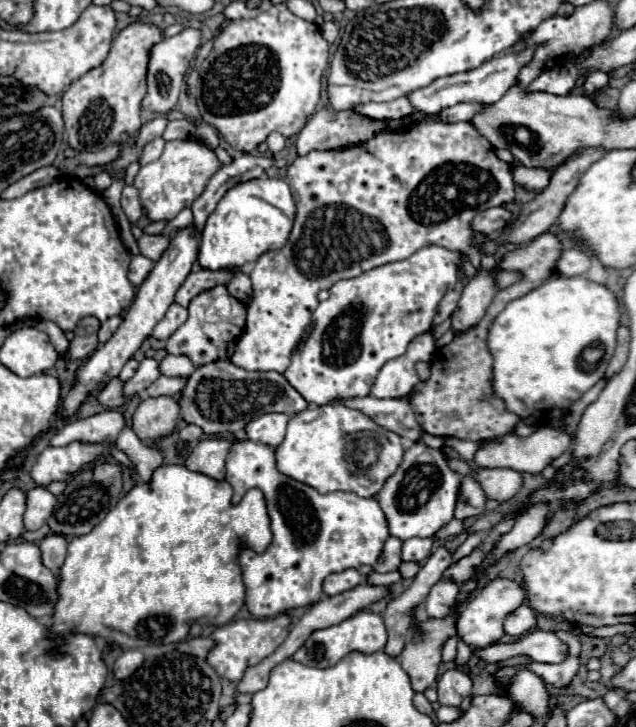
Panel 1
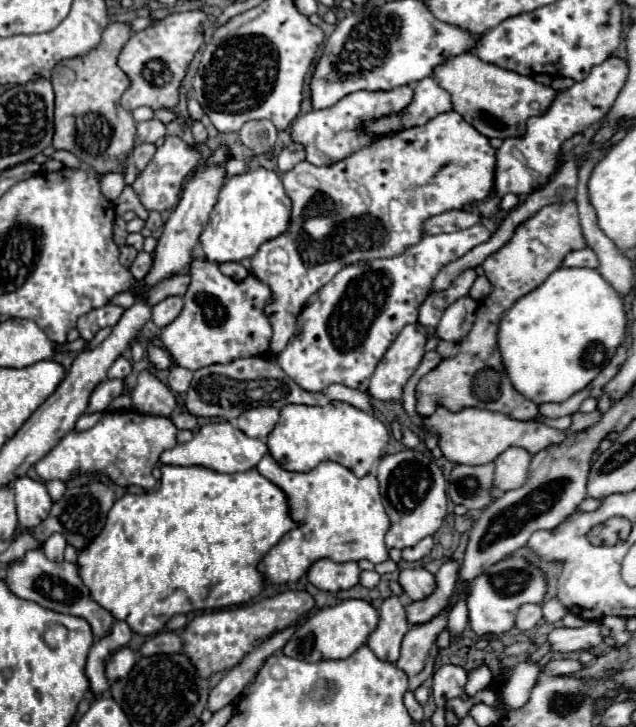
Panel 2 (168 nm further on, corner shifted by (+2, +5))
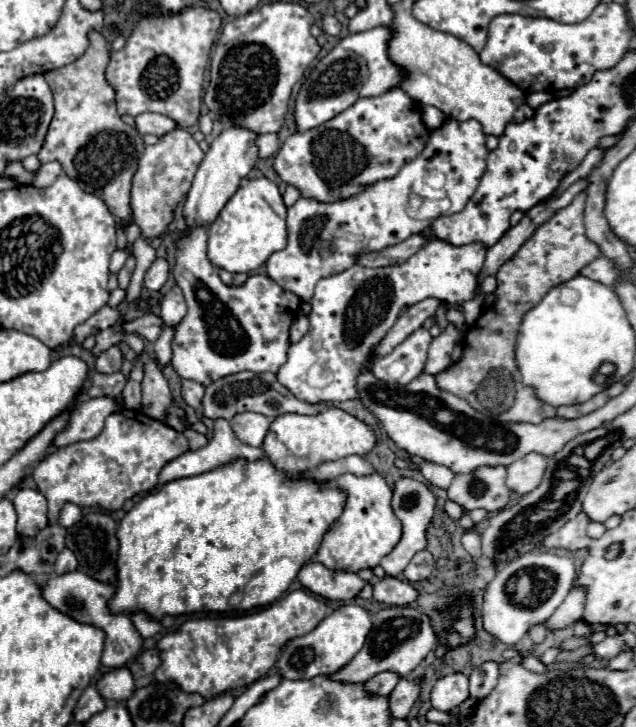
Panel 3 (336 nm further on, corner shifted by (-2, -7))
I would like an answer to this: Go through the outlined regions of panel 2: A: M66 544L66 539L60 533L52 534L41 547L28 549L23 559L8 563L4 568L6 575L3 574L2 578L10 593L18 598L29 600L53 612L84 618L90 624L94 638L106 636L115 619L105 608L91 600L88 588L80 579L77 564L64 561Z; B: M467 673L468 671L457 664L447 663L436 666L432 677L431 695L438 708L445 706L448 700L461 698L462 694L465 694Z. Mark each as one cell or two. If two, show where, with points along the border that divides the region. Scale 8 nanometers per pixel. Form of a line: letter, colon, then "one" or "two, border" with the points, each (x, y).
A: two, border (41, 547), (43, 553), (52, 561), (63, 561)
B: one

